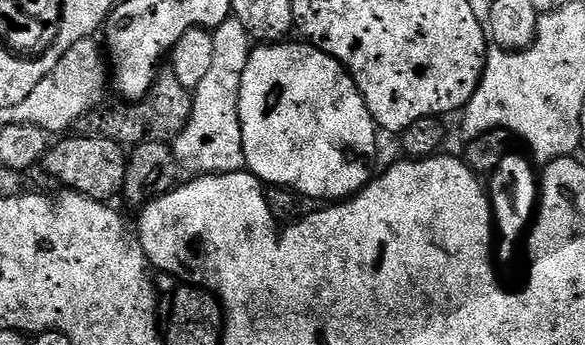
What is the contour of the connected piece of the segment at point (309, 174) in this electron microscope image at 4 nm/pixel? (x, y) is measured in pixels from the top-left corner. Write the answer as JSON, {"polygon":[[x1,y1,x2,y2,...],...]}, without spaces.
{"polygon":[[262,43,251,48,248,67,244,67,244,79,240,79,240,103,238,114,240,115,240,127,242,128,242,142,244,143,244,159,246,169,253,173,259,181,270,187,293,189,301,197,310,197,316,203,337,203,353,197,372,179,370,168,374,165,374,156,378,153,378,136,380,130,374,124,374,116,368,111,366,100,356,87,356,83,350,77,350,73,340,62,315,45,301,43,302,45,290,45,291,43]]}

